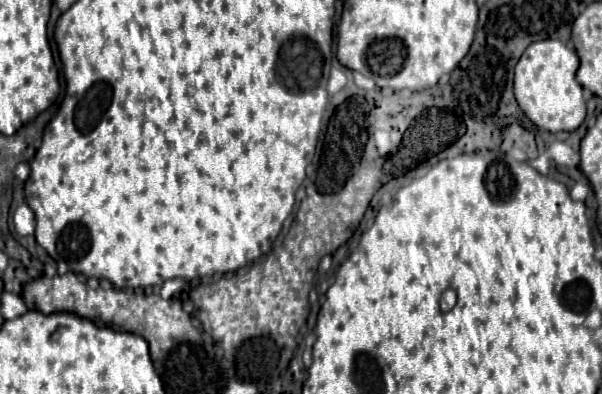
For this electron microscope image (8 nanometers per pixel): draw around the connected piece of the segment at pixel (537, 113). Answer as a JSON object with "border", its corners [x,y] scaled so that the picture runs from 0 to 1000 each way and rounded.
{"border":[[[927,99],[887,104],[860,150],[854,180],[854,246],[870,292],[904,332],[953,332],[973,297],[973,256],[957,206],[963,155],[944,114]]]}

